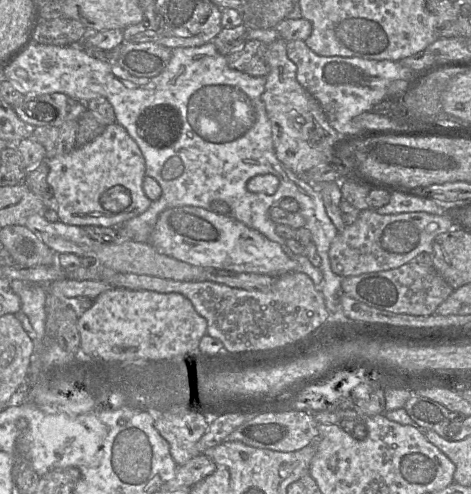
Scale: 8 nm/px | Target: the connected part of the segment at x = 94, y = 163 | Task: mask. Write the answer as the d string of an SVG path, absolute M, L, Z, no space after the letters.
M117 122L106 125L102 134L71 152L47 161L47 182L53 189L53 205L59 221L73 226L115 228L144 213L152 201L145 195L144 156L137 143Z

